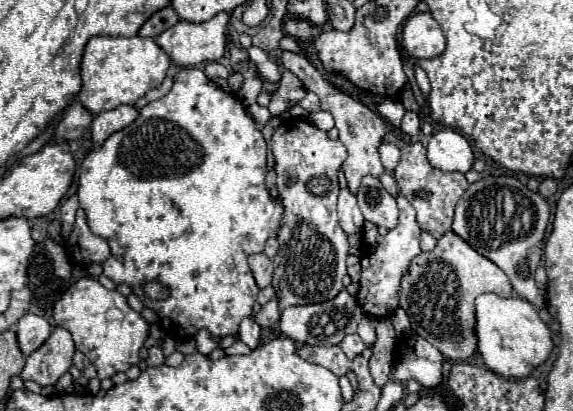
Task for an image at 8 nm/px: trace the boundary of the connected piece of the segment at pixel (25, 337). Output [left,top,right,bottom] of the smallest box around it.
[17,313,51,355]

